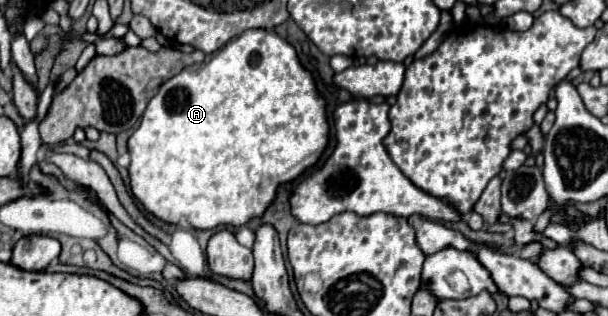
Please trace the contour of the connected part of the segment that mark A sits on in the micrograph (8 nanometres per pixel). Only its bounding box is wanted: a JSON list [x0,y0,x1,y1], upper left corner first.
[127,29,329,229]

